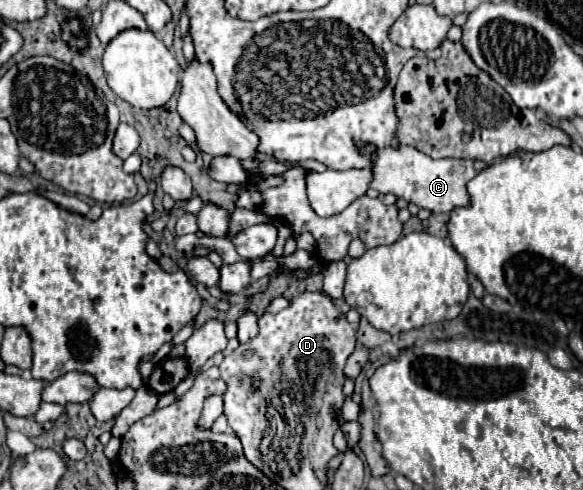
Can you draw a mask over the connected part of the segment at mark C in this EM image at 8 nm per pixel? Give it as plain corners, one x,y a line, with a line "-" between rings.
355,142
355,144
361,154
375,156
371,162
373,178
369,182
369,188
377,190
379,194
393,194
397,198
417,204
419,208
427,208
433,214
447,214
455,206
469,204
469,194
465,184
477,174
475,164
471,160
457,160
457,158
431,160
427,154
419,152
413,146
377,148
373,144
363,144
363,142

